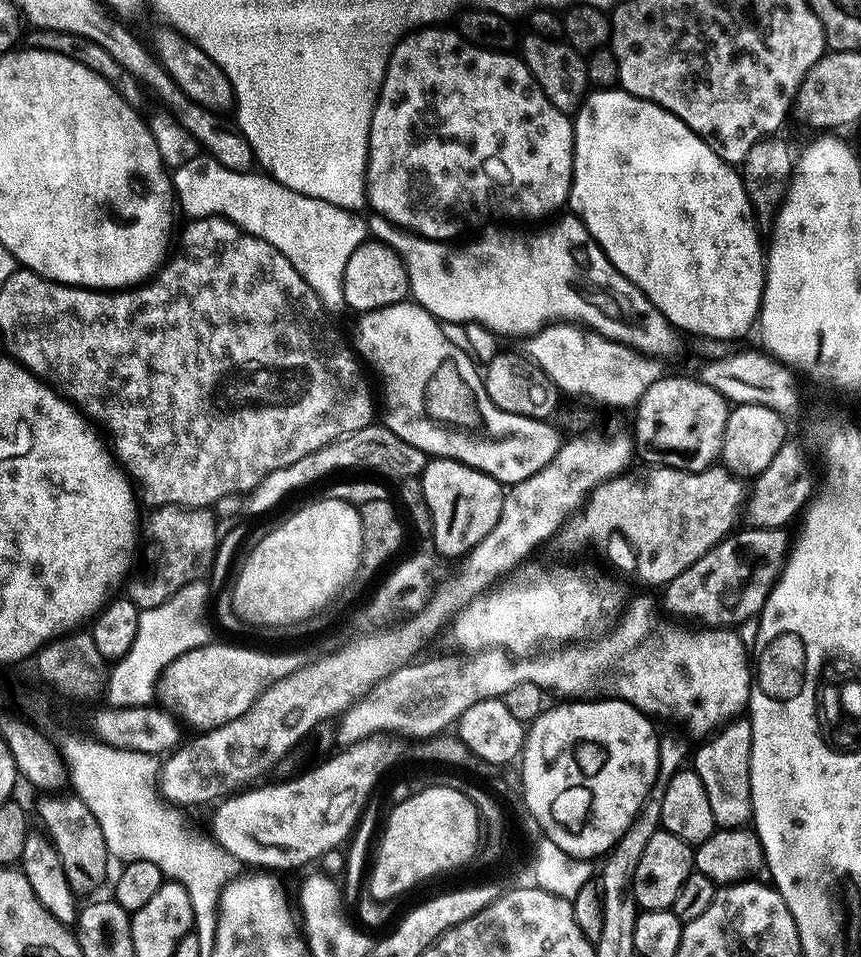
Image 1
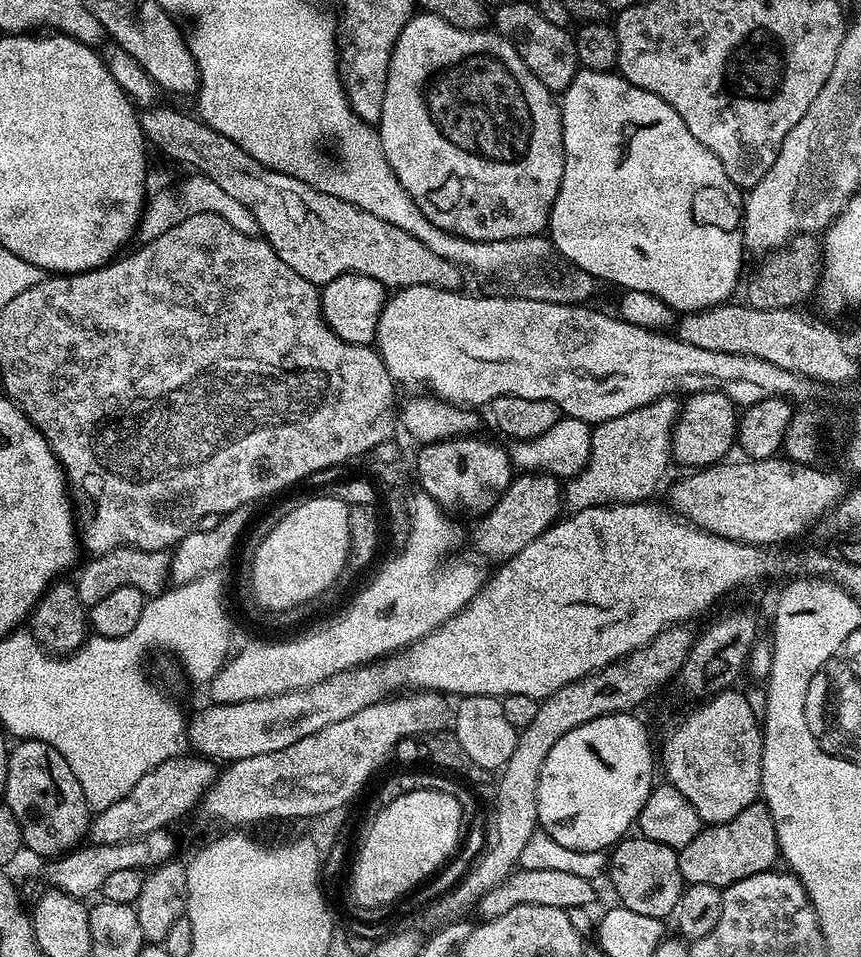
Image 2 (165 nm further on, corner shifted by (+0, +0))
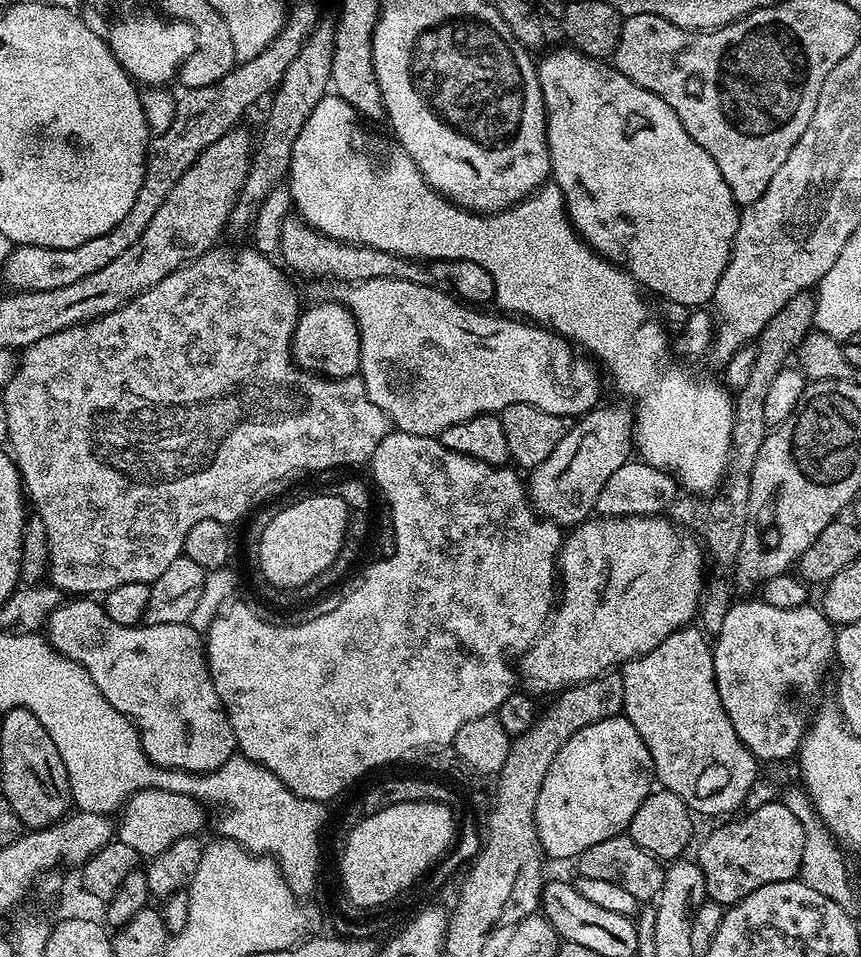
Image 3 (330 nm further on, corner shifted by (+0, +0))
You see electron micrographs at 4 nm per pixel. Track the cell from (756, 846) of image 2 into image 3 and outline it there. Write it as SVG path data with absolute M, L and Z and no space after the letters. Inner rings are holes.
M773 802L745 811L745 813L741 820L732 820L729 824L717 823L720 825L701 842L700 853L695 853L694 856L702 870L707 899L725 906L737 904L742 898L746 898L746 894L754 894L754 890L758 890L758 886L766 886L770 882L797 879L802 866L802 852L806 838L802 822L798 822L798 819L790 814L787 806L781 802Z

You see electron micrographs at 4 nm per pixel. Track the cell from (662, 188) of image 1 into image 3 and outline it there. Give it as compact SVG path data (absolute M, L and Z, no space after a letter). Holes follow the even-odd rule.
M563 47L554 49L544 61L541 59L538 71L544 99L544 113L548 115L548 149L552 163L550 176L562 190L564 209L568 212L572 227L576 229L580 239L585 240L597 254L605 256L612 264L618 265L633 276L641 289L649 293L657 292L660 296L669 296L674 303L685 304L688 310L707 305L715 297L718 282L728 265L732 253L732 239L736 236L741 214L741 209L730 194L730 186L726 178L722 178L722 170L718 170L714 158L710 158L710 154L706 154L706 150L702 150L702 146L698 146L698 142L690 138L678 114L674 114L674 110L670 110L670 106L662 102L662 98L638 86L630 78L626 78L626 74L622 74L611 63L590 58L579 52L577 48Z

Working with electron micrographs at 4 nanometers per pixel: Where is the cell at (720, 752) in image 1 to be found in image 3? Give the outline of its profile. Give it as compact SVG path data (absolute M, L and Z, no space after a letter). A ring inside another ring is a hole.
M689 626L674 630L674 634L670 634L670 638L666 638L663 642L658 642L658 646L654 646L654 650L650 650L646 654L636 656L632 660L626 661L619 669L622 678L622 702L624 703L624 711L622 713L624 719L630 722L630 726L634 726L634 730L638 730L638 734L642 738L642 742L646 746L646 750L650 750L650 758L652 759L652 770L655 779L658 781L660 788L668 788L674 794L678 794L678 798L682 798L682 802L686 802L686 806L691 808L693 813L704 816L720 816L722 818L726 812L732 812L739 804L743 805L748 799L749 790L756 784L758 773L758 761L752 755L750 749L742 742L742 738L738 738L738 734L734 730L734 726L730 724L730 718L726 714L726 710L722 706L722 698L718 698L718 690L714 682L714 658L712 657L712 644L709 637L705 635L699 627Z

